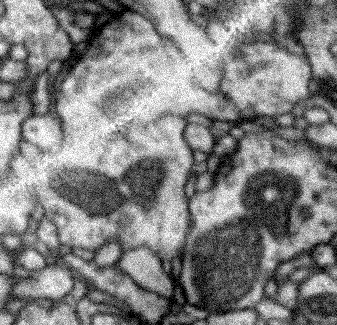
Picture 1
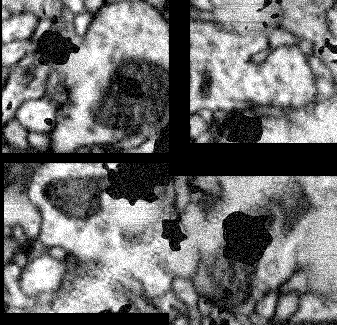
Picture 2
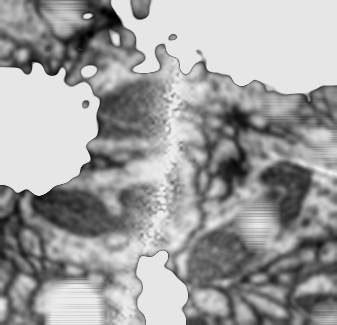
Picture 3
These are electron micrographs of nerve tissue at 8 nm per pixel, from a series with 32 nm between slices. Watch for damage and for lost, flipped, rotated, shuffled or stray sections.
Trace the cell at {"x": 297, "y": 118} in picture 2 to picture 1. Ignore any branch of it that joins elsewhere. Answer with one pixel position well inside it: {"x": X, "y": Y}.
{"x": 328, "y": 136}

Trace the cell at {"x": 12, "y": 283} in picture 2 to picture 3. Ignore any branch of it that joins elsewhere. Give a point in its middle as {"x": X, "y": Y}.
{"x": 20, "y": 293}

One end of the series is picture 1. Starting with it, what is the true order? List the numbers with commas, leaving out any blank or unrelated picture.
1, 3, 2

